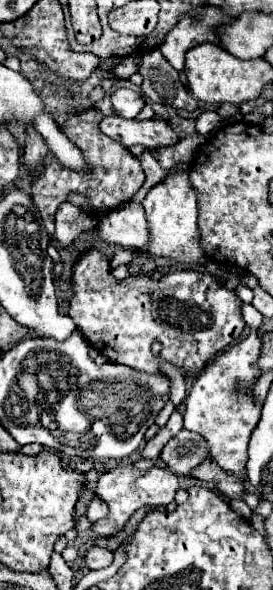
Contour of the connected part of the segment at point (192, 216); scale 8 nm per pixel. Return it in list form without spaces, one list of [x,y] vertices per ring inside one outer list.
[[[173,166],[167,176],[155,184],[145,200],[143,200],[147,218],[149,218],[149,232],[151,232],[151,256],[167,256],[181,264],[205,264],[207,258],[203,250],[199,250],[197,238],[197,194],[189,184],[189,170]]]

